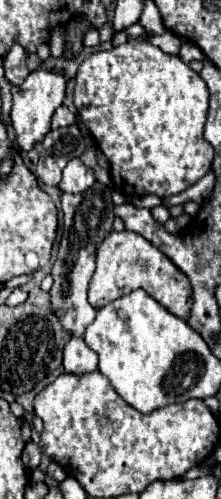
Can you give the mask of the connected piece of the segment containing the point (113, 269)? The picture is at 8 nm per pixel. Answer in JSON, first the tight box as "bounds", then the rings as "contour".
{"bounds":[88,229,192,319],"contour":[[[126,229],[120,233],[112,231],[108,235],[108,239],[104,239],[104,243],[98,247],[96,271],[90,281],[88,301],[94,309],[100,309],[118,297],[128,295],[134,289],[148,291],[160,305],[164,305],[176,317],[180,317],[180,319],[190,317],[190,307],[192,307],[190,279],[142,235],[126,231]]]}

